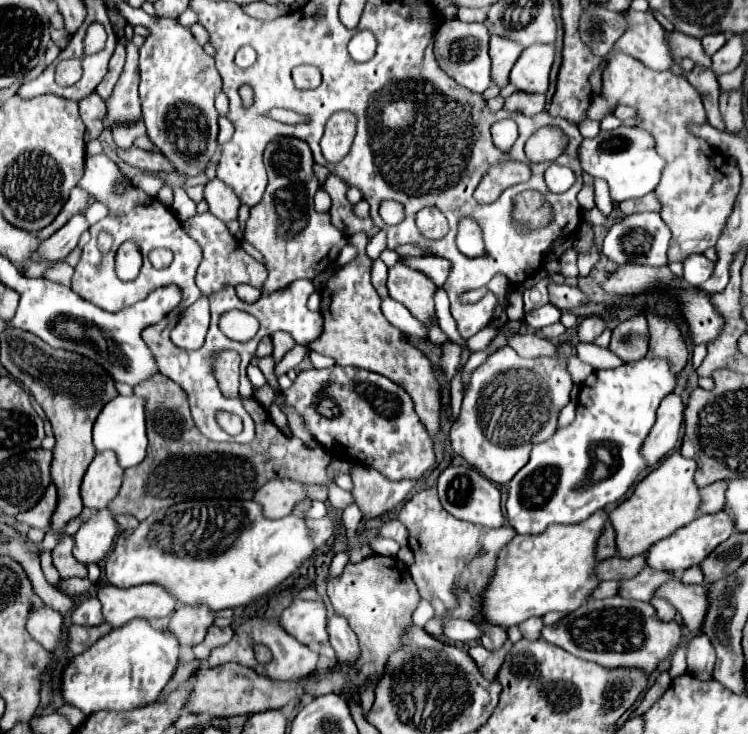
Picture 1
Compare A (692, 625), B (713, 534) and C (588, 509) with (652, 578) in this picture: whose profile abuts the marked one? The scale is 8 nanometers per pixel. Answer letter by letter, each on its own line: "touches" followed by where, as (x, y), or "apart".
A: touches (666, 583)
B: touches (663, 570)
C: apart

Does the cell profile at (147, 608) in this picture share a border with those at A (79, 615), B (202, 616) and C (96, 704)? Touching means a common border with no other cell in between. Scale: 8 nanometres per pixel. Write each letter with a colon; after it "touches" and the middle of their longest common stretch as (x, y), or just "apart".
A: touches (100, 606)
B: touches (173, 612)
C: touches (134, 619)

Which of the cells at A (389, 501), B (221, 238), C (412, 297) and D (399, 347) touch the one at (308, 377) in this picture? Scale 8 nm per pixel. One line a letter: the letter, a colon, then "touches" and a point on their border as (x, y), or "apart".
A: touches (383, 474)
B: apart
C: apart
D: touches (399, 387)

